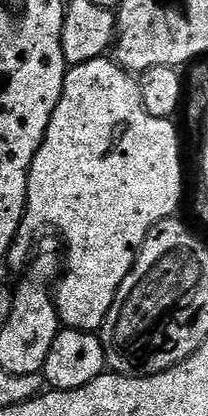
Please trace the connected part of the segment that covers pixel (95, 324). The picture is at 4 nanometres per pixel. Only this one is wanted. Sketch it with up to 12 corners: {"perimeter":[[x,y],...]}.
{"perimeter":[[112,58],[72,65],[24,227],[63,241],[66,328],[100,333],[181,204],[181,140]]}

